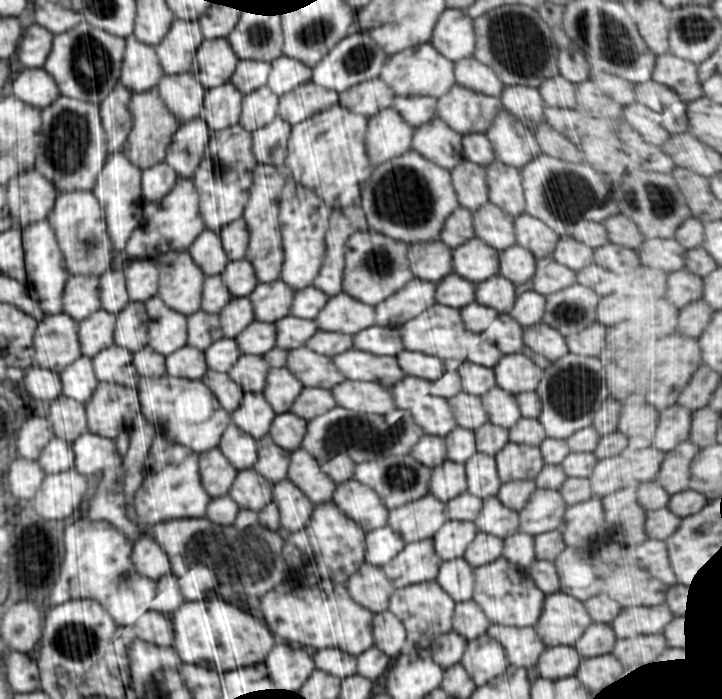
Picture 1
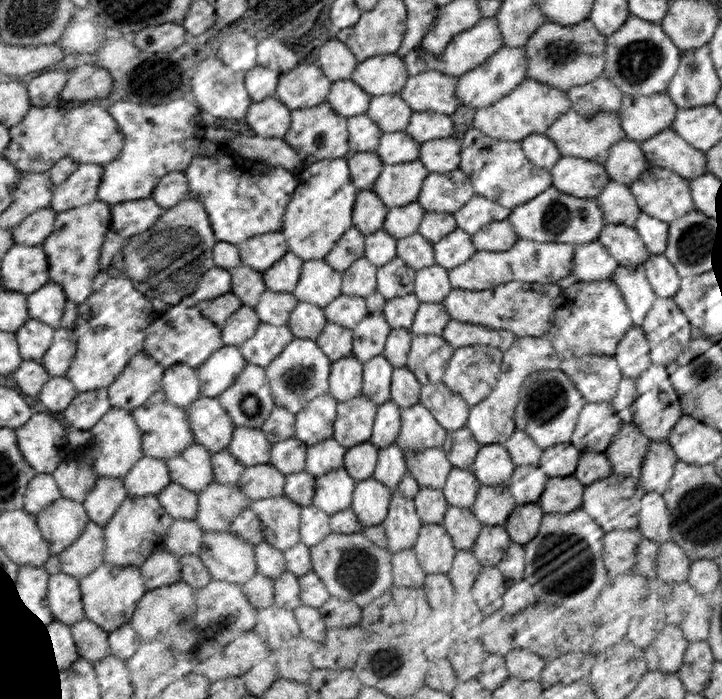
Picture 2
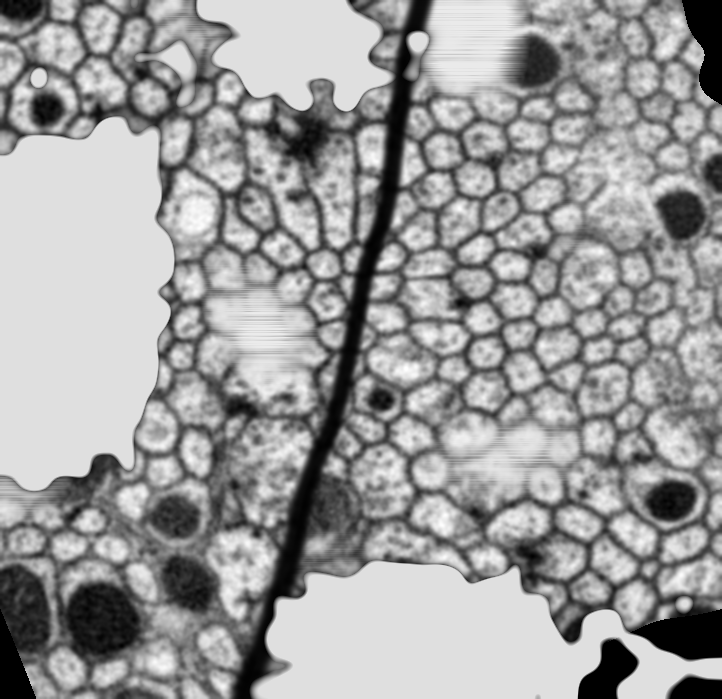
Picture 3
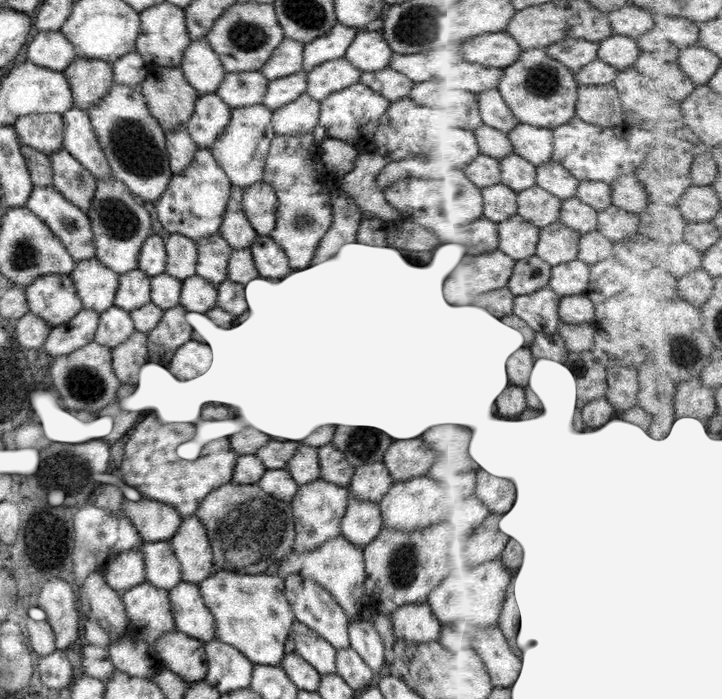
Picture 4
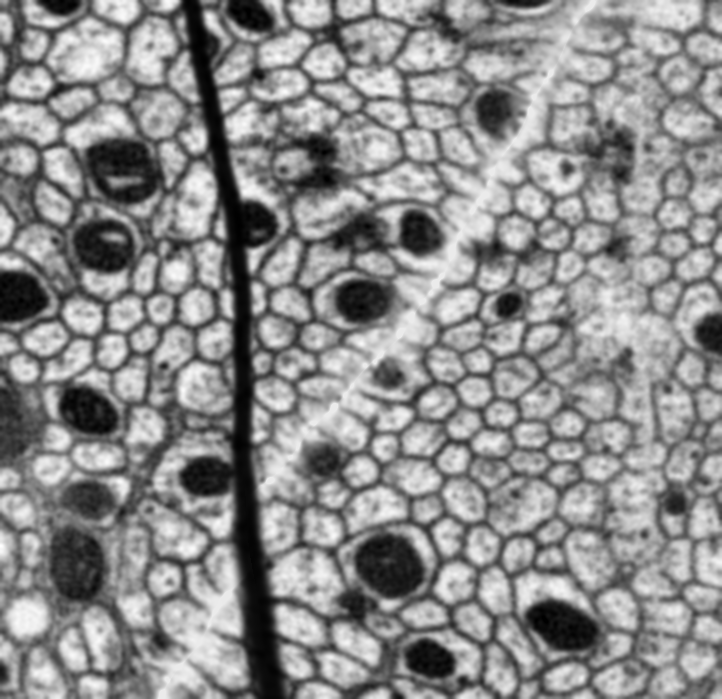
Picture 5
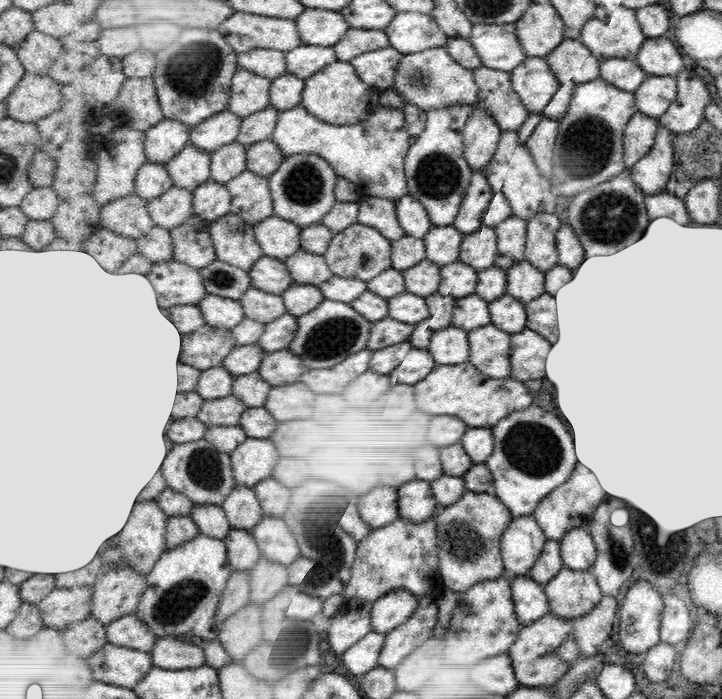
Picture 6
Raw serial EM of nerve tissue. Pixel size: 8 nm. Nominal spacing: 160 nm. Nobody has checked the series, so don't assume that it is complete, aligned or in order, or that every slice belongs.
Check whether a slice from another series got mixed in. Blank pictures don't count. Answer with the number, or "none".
none

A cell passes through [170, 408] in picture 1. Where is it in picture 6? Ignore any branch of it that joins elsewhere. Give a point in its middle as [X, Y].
[532, 359]

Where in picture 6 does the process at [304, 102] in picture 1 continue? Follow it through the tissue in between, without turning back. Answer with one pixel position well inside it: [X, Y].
[407, 33]

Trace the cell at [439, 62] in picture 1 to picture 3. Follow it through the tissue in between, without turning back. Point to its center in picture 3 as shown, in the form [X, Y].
[390, 14]

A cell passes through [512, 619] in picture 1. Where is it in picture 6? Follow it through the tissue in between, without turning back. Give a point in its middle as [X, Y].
[243, 554]

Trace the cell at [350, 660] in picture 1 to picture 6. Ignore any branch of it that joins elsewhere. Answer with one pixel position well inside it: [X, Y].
[399, 644]

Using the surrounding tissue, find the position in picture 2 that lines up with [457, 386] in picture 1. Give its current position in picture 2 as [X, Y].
[345, 446]

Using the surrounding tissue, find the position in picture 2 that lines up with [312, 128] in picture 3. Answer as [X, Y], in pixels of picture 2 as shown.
[567, 301]

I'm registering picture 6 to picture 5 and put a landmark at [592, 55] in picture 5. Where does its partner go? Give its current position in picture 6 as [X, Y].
[117, 29]

